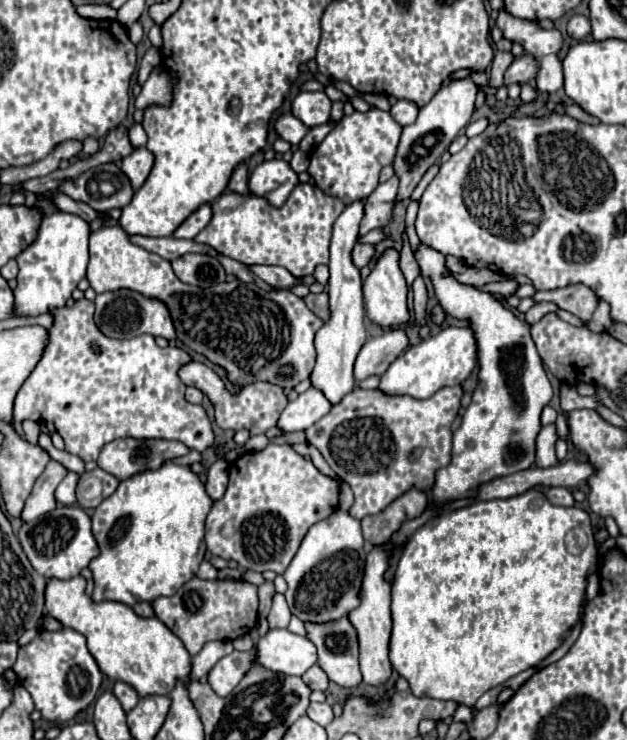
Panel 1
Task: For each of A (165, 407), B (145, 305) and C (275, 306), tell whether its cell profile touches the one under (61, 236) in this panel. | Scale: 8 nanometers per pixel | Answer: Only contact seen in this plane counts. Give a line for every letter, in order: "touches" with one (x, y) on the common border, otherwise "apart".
A: touches (58, 308)
B: apart
C: touches (89, 254)

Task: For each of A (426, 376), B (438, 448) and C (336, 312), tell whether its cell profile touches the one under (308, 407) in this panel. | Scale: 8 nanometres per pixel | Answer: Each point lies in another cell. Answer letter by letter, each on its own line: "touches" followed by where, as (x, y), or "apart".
A: apart
B: touches (318, 419)
C: touches (322, 394)

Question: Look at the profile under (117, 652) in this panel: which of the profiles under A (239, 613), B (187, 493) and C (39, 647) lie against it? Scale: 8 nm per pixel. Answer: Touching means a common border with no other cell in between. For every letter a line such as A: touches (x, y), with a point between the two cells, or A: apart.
A: touches (174, 634)
B: touches (111, 600)
C: touches (88, 649)

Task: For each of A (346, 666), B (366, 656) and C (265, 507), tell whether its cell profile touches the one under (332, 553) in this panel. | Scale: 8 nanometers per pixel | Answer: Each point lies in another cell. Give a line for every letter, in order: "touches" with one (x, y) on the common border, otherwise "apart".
A: touches (326, 622)
B: touches (360, 587)
C: touches (304, 537)

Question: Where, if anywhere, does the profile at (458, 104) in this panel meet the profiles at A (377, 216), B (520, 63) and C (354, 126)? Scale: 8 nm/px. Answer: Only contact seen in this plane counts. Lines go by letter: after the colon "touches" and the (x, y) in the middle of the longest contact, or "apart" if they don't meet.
A: touches (397, 187)
B: apart
C: touches (397, 145)

